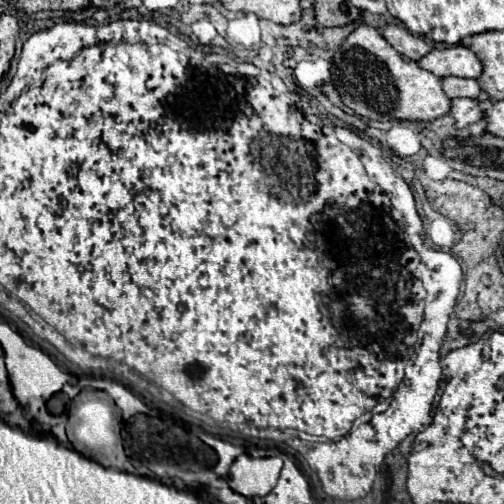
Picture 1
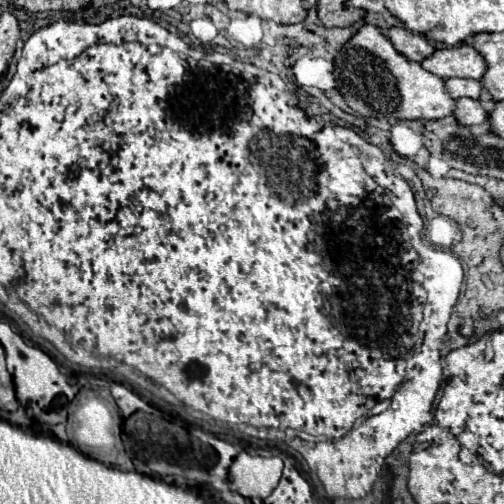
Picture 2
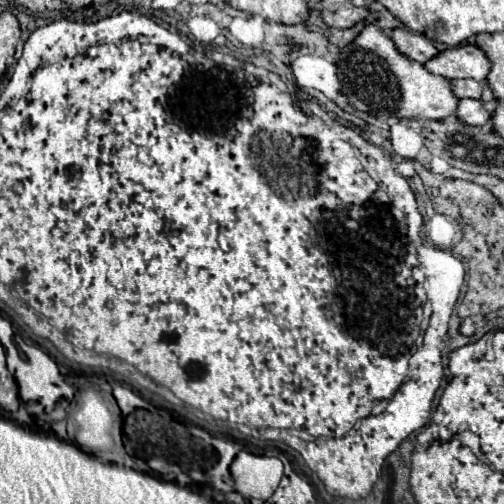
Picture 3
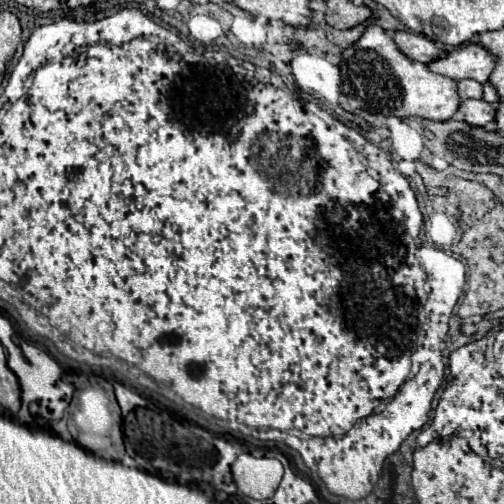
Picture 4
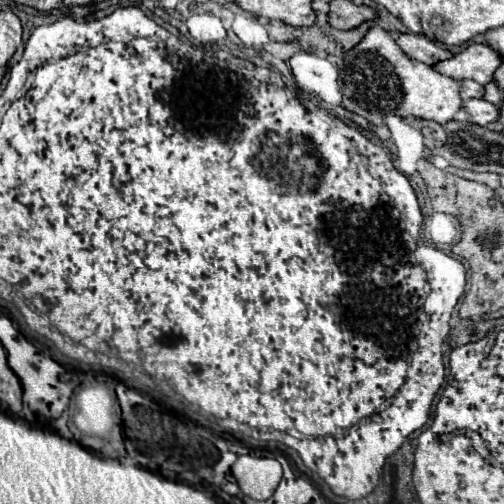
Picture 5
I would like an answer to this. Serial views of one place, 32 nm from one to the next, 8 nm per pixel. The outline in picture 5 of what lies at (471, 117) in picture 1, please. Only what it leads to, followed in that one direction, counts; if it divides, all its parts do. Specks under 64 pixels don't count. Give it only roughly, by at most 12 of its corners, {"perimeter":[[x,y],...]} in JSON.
{"perimeter":[[484,98],[466,100],[462,108],[476,126],[498,120],[498,108]]}

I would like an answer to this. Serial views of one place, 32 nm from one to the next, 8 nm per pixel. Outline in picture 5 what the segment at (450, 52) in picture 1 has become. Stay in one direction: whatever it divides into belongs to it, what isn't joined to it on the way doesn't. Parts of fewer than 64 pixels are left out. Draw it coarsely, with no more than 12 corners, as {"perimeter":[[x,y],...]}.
{"perimeter":[[470,44],[432,68],[454,80],[492,82],[500,56]]}

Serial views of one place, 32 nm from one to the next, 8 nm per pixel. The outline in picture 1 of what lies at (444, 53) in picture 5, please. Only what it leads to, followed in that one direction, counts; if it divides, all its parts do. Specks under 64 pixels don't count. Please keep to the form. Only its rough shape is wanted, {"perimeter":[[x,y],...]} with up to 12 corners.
{"perimeter":[[386,24],[382,36],[394,50],[420,60],[432,50],[422,36],[396,24]]}

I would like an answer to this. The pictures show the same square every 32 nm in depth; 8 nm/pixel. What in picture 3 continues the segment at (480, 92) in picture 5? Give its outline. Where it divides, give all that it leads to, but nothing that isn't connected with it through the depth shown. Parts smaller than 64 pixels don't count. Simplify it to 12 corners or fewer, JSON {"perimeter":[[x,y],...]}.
{"perimeter":[[450,80],[458,98],[480,98],[482,84],[476,80]]}

